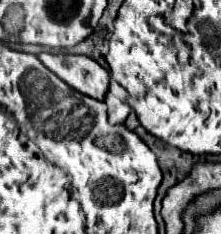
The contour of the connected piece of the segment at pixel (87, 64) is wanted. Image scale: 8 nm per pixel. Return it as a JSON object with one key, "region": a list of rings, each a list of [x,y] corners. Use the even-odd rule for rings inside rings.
{"region":[[[39,53],[37,57],[49,71],[79,93],[93,99],[103,99],[109,85],[109,73],[95,59],[87,55],[63,53]]]}

